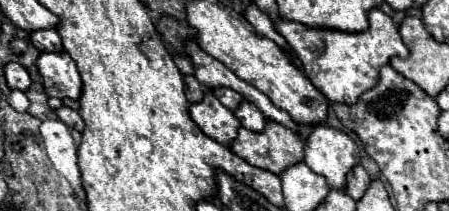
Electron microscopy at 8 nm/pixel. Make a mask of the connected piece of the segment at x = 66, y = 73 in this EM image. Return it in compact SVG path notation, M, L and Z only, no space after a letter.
M43 51L37 59L37 69L43 77L43 87L49 97L79 99L81 77L75 61L65 51Z

